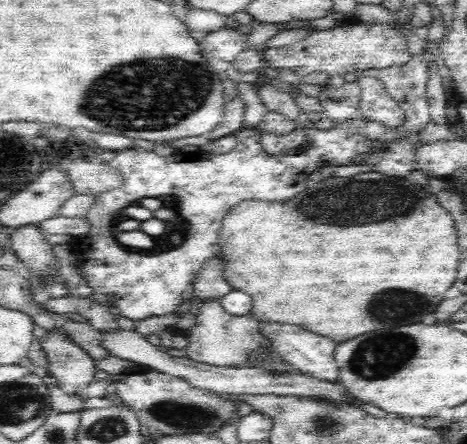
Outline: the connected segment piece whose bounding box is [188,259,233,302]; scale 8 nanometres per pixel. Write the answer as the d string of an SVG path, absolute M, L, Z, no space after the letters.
M219 259L208 260L193 280L188 295L191 294L198 298L200 302L204 302L208 298L219 300L219 298L228 294L233 288L224 278L221 263L222 261Z

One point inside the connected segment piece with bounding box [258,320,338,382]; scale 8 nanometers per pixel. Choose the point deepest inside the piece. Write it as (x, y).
(308, 353)

